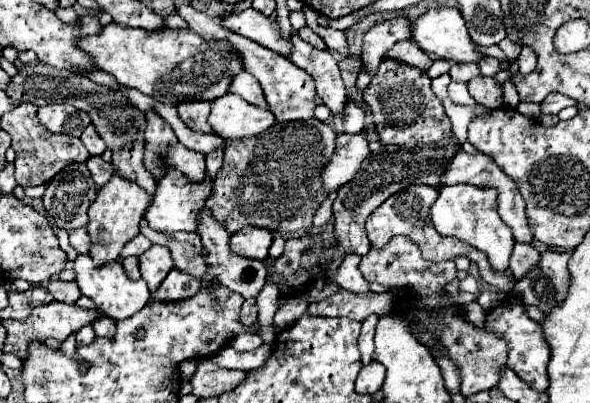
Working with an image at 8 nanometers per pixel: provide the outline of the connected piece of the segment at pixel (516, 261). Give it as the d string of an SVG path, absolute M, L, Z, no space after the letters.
M515 242L513 254L509 258L509 268L515 274L515 278L521 278L525 272L529 272L539 260L539 252L531 244Z

